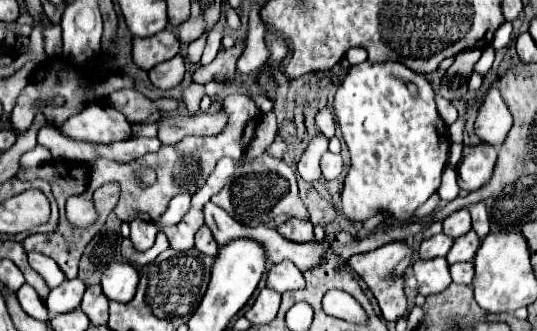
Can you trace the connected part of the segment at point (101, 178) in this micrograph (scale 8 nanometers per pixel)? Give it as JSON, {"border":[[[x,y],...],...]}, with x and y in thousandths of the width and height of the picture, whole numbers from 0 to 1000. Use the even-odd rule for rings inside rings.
{"border":[[[423,287],[415,305],[419,341],[426,347],[426,366],[419,378],[419,390],[408,408],[397,414],[345,414],[341,426],[326,432],[326,438],[300,438],[300,450],[292,462],[274,462],[251,486],[240,492],[220,492],[218,486],[203,486],[203,480],[181,480],[175,511],[168,526],[162,571],[151,589],[128,595],[125,601],[125,656],[128,668],[145,689],[162,689],[173,677],[181,659],[175,659],[175,619],[171,610],[173,580],[201,550],[218,550],[223,562],[222,607],[212,644],[225,668],[248,668],[248,662],[266,662],[266,668],[296,668],[296,656],[304,650],[311,613],[318,595],[333,589],[333,583],[363,583],[382,547],[385,535],[397,523],[404,486],[412,474],[453,474],[460,438],[467,432],[471,408],[475,408],[475,384],[482,366],[482,323],[475,317],[475,305],[464,287]],[[259,505],[285,505],[292,517],[292,553],[281,565],[263,565],[259,547],[251,541]]]}

